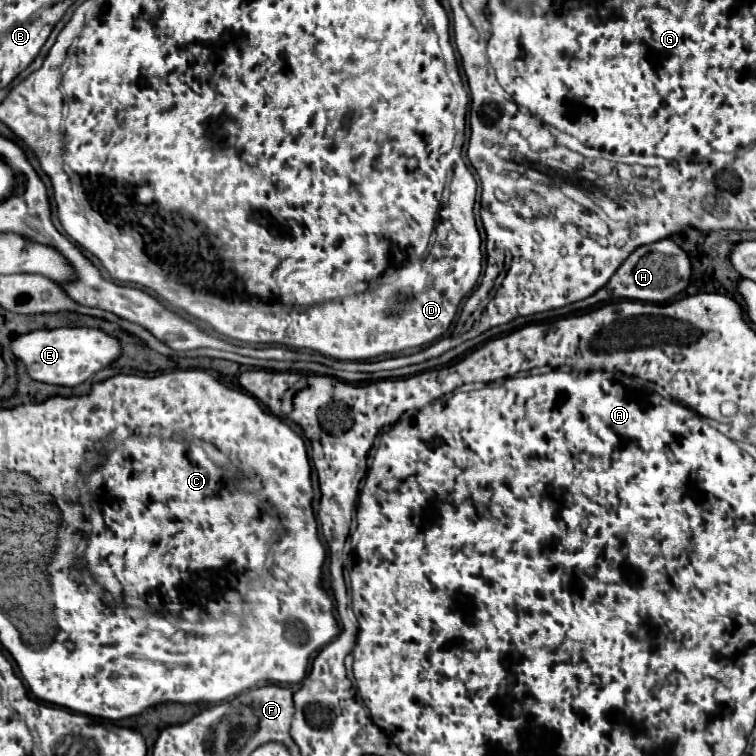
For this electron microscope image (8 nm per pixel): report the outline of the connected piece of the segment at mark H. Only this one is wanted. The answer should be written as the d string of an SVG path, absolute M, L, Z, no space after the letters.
M660 240L660 242L650 242L648 246L638 246L638 250L634 250L628 258L628 262L620 264L620 268L616 270L614 278L608 282L608 286L602 286L596 294L588 296L586 300L580 300L576 304L564 306L560 310L552 310L552 312L544 312L538 314L540 322L550 320L550 318L558 318L558 316L566 316L570 312L576 310L584 310L590 308L594 304L600 302L610 302L610 300L618 300L618 298L632 298L632 300L642 300L642 302L670 302L676 298L676 294L680 294L690 282L690 260L686 256L686 252L682 248L678 248L672 240Z

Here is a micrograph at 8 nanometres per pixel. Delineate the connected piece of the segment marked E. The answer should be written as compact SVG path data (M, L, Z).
M56 328L14 336L10 342L10 352L26 366L32 380L58 386L78 386L116 360L120 356L120 344L116 338L96 328Z

